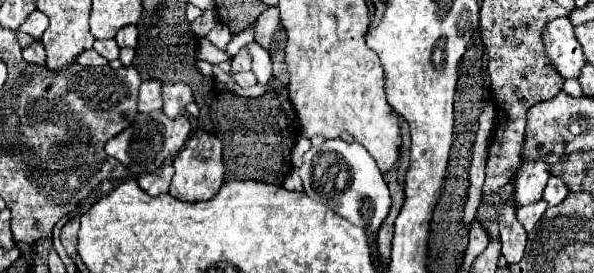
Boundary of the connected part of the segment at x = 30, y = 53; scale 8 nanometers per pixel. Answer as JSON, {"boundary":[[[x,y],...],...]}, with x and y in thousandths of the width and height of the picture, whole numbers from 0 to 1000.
{"boundary":[[[69,150],[49,165],[45,179],[39,179],[39,216],[45,231],[59,231],[59,238],[76,238],[76,187],[72,187],[72,165]]]}

